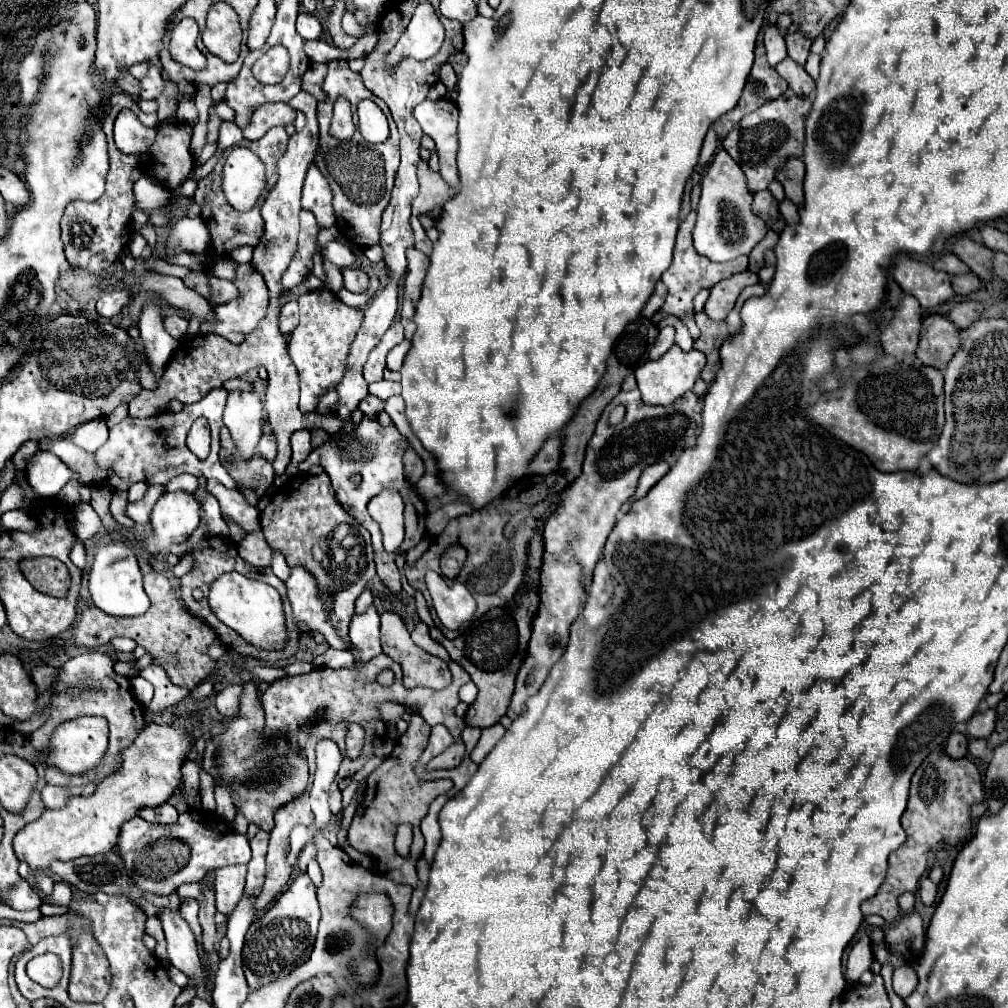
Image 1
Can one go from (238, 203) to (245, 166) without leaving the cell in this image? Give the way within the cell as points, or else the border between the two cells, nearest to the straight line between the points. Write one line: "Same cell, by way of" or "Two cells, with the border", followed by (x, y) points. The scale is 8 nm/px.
Same cell, by way of (242, 185)

